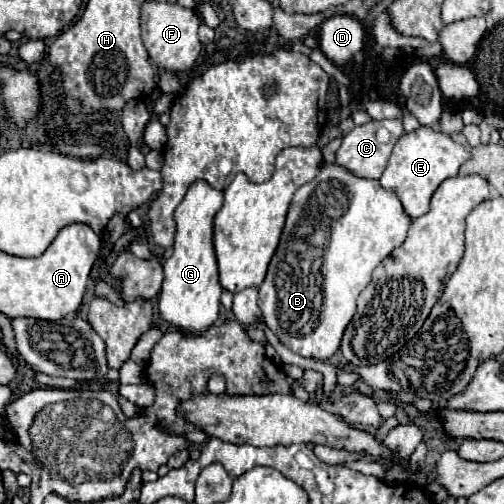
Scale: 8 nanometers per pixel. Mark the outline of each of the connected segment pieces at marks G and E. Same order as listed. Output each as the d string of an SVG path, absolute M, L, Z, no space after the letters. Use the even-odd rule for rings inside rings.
M195 182L189 186L181 206L175 210L177 234L173 244L173 256L163 262L165 280L159 292L159 316L185 336L201 336L219 318L219 274L213 252L213 216L223 204L223 194L213 190L207 182Z
M421 126L415 132L403 134L389 158L389 164L381 176L381 186L385 190L391 190L399 196L405 214L409 216L409 220L417 220L419 216L429 212L429 204L431 204L431 196L433 192L439 188L439 184L447 178L457 176L457 170L471 158L469 148L453 142L447 134L443 132L433 132L425 126Z

